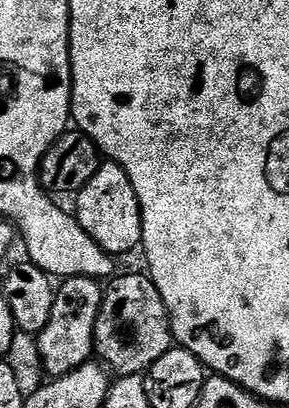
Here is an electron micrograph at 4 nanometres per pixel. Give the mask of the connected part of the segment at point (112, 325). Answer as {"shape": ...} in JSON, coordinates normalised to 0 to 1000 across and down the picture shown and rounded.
{"shape":[[[433,669],[422,679],[394,676],[360,701],[343,782],[329,792],[329,865],[394,917],[422,924],[498,917],[602,846],[585,765],[512,674]]]}

